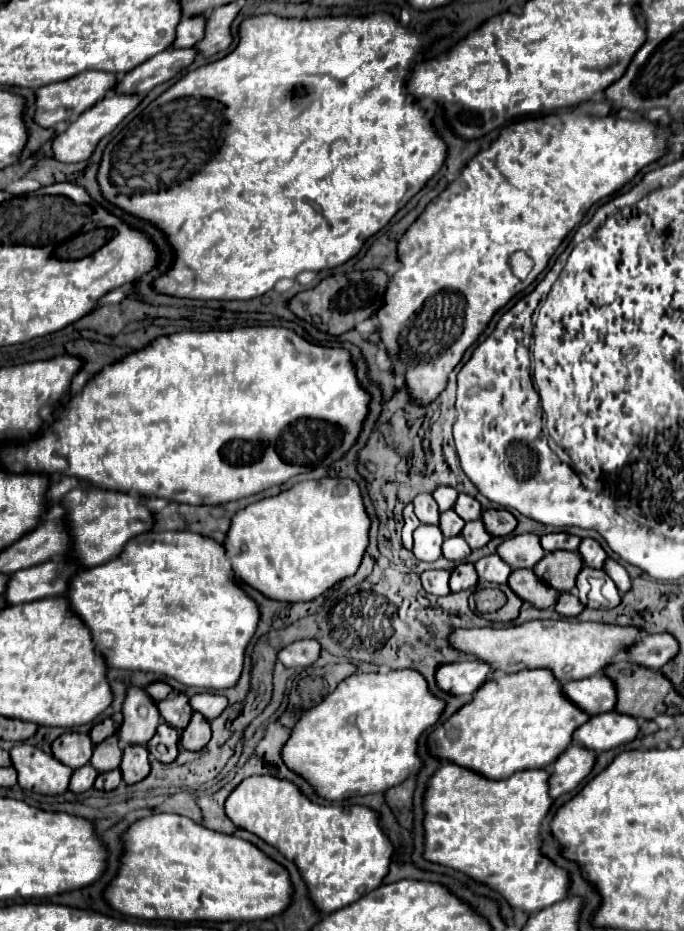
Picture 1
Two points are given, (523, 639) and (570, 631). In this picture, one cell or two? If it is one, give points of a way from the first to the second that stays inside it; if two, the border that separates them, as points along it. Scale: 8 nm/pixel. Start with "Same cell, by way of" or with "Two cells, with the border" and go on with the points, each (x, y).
Same cell, by way of (551, 640)

